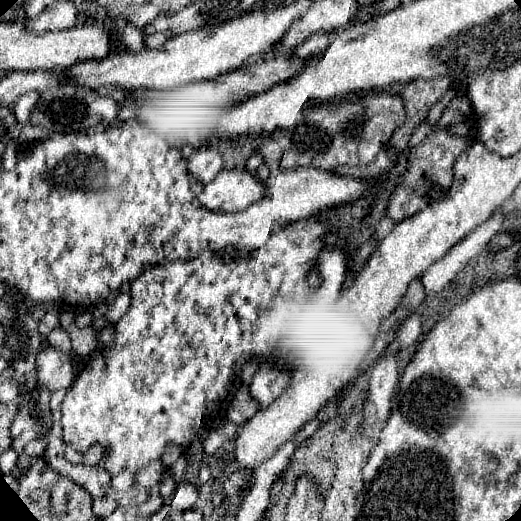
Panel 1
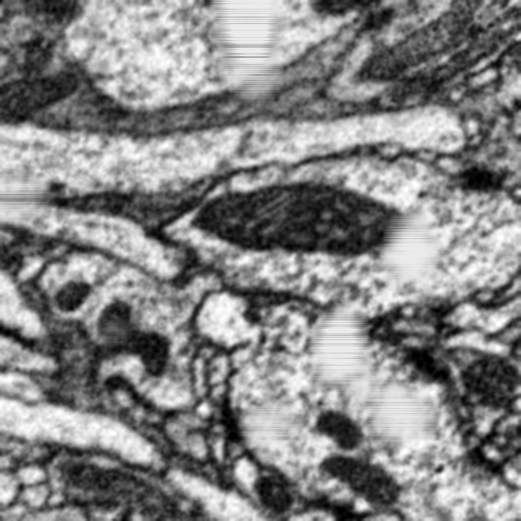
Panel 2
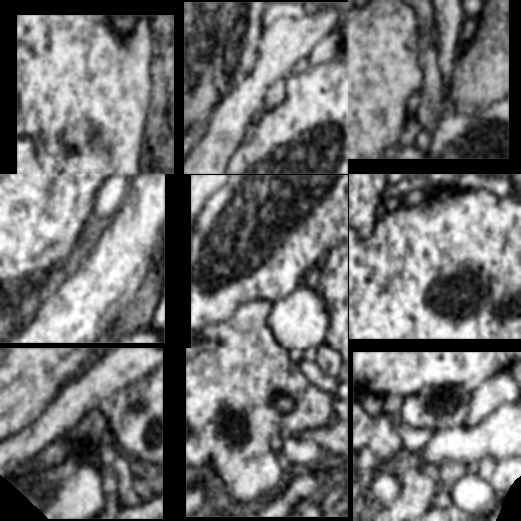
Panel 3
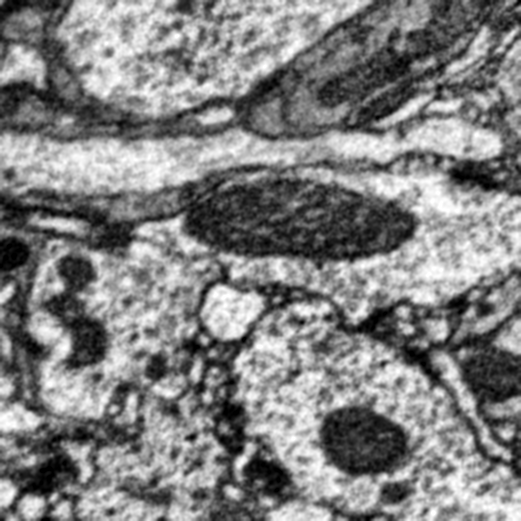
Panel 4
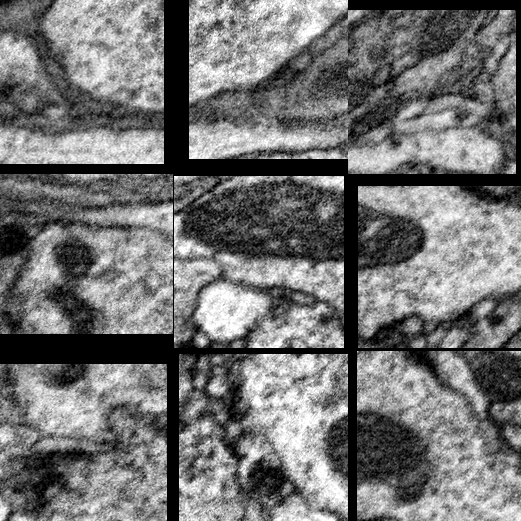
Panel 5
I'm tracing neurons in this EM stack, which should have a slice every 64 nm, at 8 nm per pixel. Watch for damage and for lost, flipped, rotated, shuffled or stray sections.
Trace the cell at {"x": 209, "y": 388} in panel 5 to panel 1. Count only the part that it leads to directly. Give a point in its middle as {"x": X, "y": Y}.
{"x": 206, "y": 164}

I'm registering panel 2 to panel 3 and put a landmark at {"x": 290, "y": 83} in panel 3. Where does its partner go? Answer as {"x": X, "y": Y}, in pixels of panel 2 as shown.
{"x": 410, "y": 161}

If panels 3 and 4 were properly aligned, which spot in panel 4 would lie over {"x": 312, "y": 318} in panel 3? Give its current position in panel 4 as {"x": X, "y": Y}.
{"x": 240, "y": 324}

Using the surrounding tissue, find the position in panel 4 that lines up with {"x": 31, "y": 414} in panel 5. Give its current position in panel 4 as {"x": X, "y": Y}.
{"x": 38, "y": 398}

